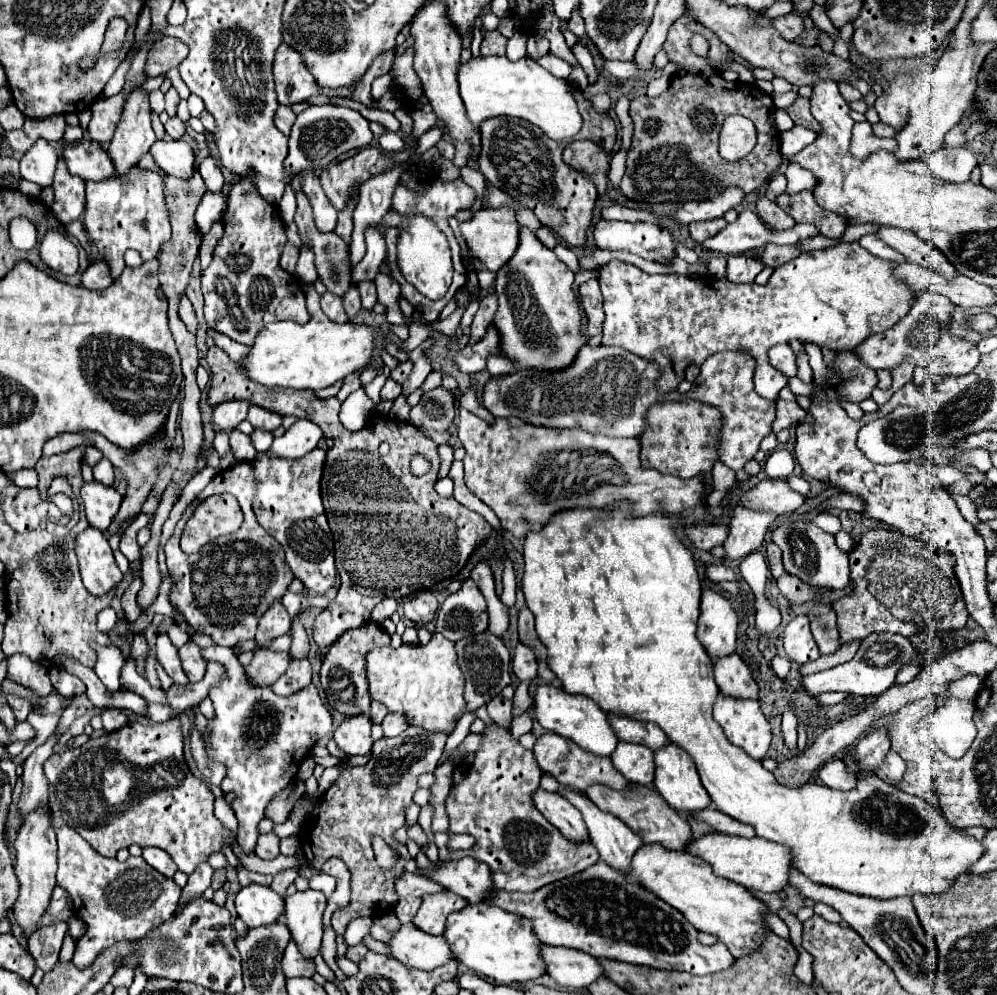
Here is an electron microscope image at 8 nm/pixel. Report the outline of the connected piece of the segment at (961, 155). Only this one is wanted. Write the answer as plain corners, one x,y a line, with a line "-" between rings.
942,148
924,158
932,172
946,182
966,182
970,172
978,166
976,156
966,148

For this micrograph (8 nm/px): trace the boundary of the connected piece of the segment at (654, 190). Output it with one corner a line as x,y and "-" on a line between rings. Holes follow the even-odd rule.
686,16
678,18
670,26
664,52
668,54
670,62
680,66
680,72
670,78
670,86
658,98
642,96
630,102
634,138
628,150
622,194
634,202
660,204
712,198
733,185
741,188
745,194
755,191
782,162
780,140
772,128
772,98
756,84
728,82
720,72
722,62
732,62
728,46
724,46
708,28
-
692,34
702,34
710,42
708,58
698,58
692,54
688,44
-
730,114
742,114
750,118
758,132
758,142
752,154
738,162
728,162
718,154
718,134
724,118

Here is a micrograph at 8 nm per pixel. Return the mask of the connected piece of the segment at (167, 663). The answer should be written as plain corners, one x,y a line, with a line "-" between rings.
158,634
156,640
156,658
162,664
162,668
168,672
168,676
176,682
176,684
186,684
188,678
180,666
180,658
178,658
178,650
172,646
168,634

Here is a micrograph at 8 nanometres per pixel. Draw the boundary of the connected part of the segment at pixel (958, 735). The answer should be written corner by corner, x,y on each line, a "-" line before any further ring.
948,698
944,706
932,714
932,738
936,746
950,758
962,758
976,738
976,726
972,720
974,702

